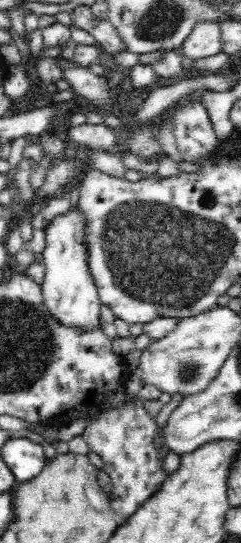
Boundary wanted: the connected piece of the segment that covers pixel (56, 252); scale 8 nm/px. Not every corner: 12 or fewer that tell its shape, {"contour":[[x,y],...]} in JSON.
{"contour":[[75,209],[45,228],[42,296],[70,330],[101,330],[85,219]]}

